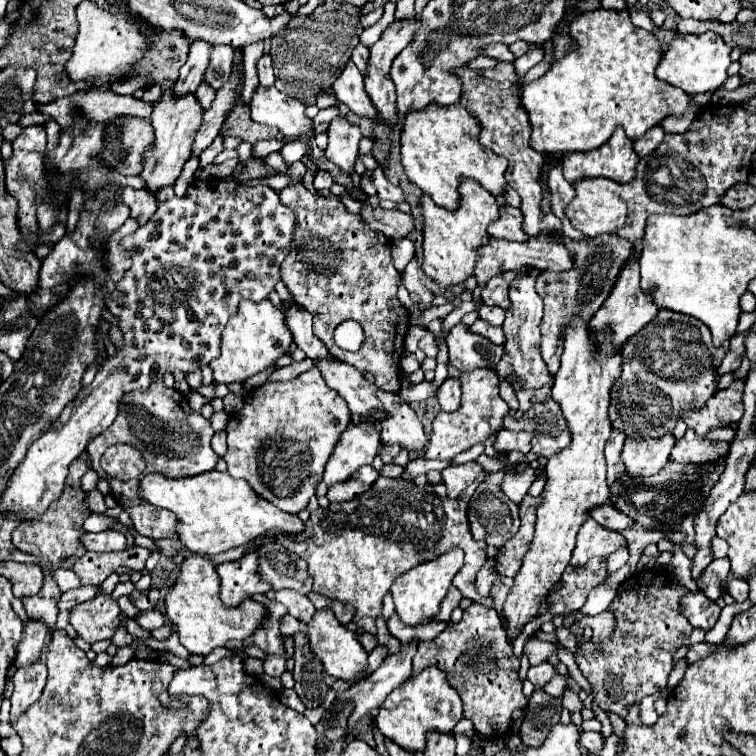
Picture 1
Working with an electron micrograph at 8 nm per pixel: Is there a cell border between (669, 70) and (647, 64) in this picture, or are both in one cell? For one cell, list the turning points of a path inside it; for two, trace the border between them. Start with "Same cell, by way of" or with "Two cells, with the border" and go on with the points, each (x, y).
Two cells, with the border (664, 52), (660, 66), (656, 71), (657, 78), (676, 86), (678, 89), (684, 90), (692, 97)

